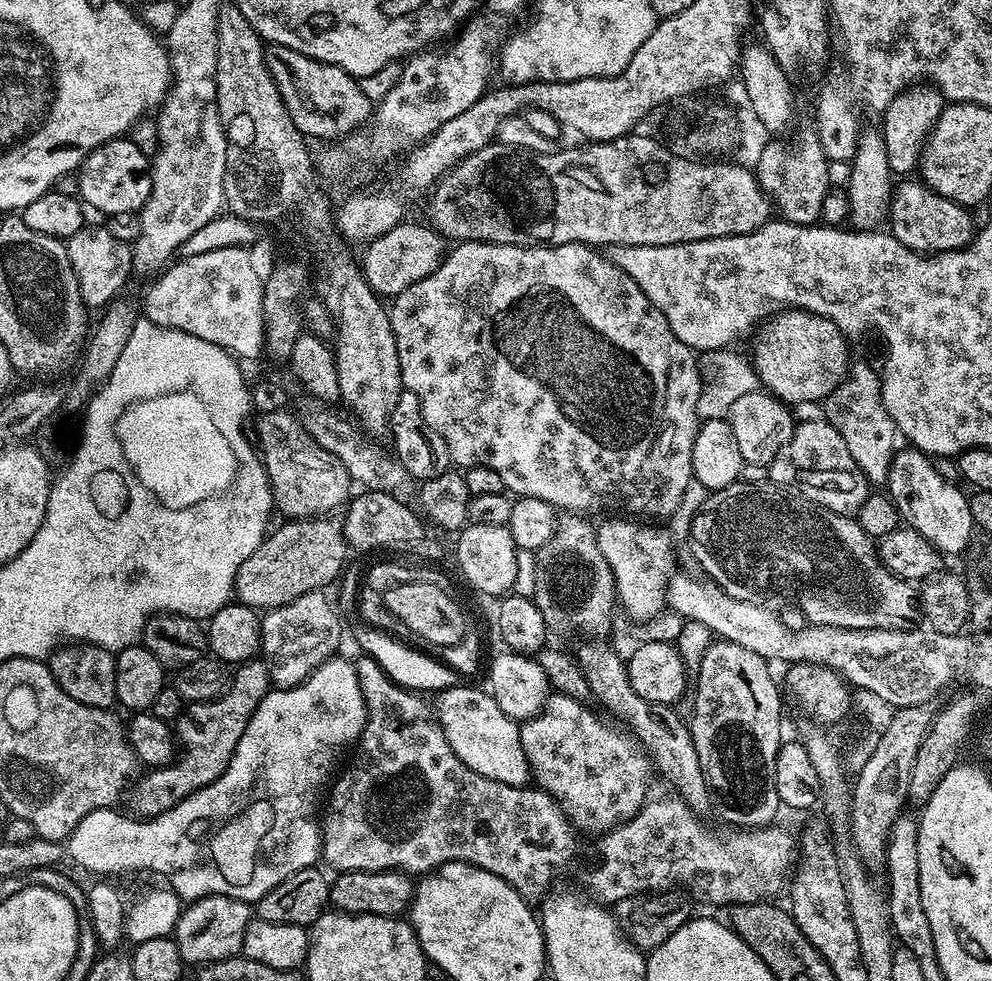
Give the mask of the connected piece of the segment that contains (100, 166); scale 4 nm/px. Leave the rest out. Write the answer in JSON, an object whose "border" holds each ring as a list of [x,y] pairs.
{"border":[[[113,138],[100,144],[85,158],[78,169],[78,196],[89,209],[97,208],[105,212],[105,217],[139,213],[140,209],[150,198],[152,189],[152,169],[150,157],[147,156],[129,138]]]}

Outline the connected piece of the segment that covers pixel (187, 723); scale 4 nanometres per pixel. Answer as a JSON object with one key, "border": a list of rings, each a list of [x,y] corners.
{"border":[[[253,658],[235,669],[226,691],[216,699],[189,703],[174,721],[174,736],[179,747],[180,744],[184,747],[184,753],[181,756],[179,753],[178,759],[167,768],[149,771],[149,776],[141,775],[135,781],[135,811],[144,818],[157,816],[185,800],[190,794],[213,784],[226,770],[254,710],[269,690],[270,681],[263,659]]]}

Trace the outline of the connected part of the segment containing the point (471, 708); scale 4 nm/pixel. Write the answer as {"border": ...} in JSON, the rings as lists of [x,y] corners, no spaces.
{"border":[[[457,686],[445,688],[435,698],[434,720],[460,761],[470,766],[470,770],[506,786],[523,788],[529,783],[528,759],[522,750],[520,724],[500,709],[491,694]]]}

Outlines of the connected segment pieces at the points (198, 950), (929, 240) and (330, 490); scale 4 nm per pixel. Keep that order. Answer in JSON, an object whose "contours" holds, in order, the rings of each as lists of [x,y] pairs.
{"contours":[[[[204,896],[191,901],[177,918],[174,939],[185,965],[217,964],[244,950],[246,926],[254,919],[254,908],[249,901],[229,896]]],[[[908,178],[895,185],[887,223],[892,224],[891,236],[912,252],[953,252],[965,248],[972,241],[974,227],[972,228],[972,216],[968,212],[971,211],[965,205],[938,194],[919,179]]],[[[288,410],[283,412],[271,412],[265,416],[260,416],[259,419],[257,419],[258,422],[256,424],[256,432],[258,435],[260,435],[260,444],[258,440],[258,448],[262,453],[264,471],[268,473],[268,484],[270,487],[272,487],[272,502],[275,511],[277,513],[281,512],[281,514],[284,515],[284,518],[291,518],[294,520],[311,520],[313,516],[327,516],[329,514],[335,513],[337,511],[335,508],[338,507],[340,503],[343,505],[345,501],[349,499],[350,491],[348,492],[348,487],[353,487],[354,481],[352,477],[348,475],[346,466],[342,466],[342,462],[339,460],[339,458],[332,454],[330,450],[323,448],[322,445],[319,444],[319,442],[315,440],[306,429],[304,429],[301,417],[299,415],[291,416],[290,413],[291,411]]]]}

